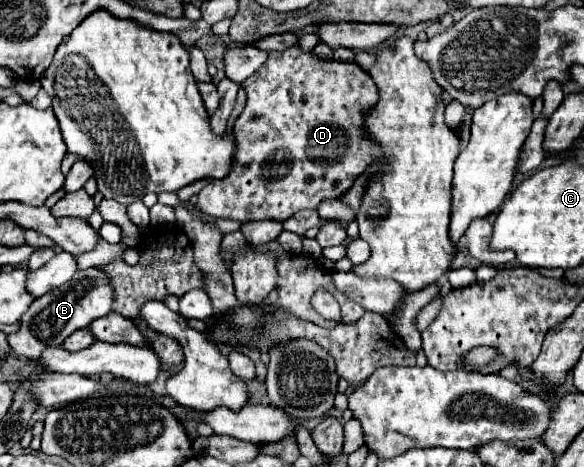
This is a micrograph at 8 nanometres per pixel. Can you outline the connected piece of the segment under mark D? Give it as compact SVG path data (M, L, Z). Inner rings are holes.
M290 48L290 50L284 50L282 54L278 52L270 52L268 54L268 60L252 74L248 76L244 82L242 82L242 88L246 90L246 96L248 96L248 102L244 106L244 112L238 116L236 124L234 124L234 138L236 138L236 164L230 172L230 176L222 178L222 180L214 180L214 182L208 182L200 194L198 194L198 210L208 214L208 216L214 216L214 218L232 218L232 220L238 220L238 222L252 222L252 220L278 220L278 222L284 222L288 220L290 216L294 216L298 210L316 210L316 206L322 202L322 200L328 200L332 198L332 192L346 192L350 186L352 186L352 180L356 180L362 172L364 172L364 166L370 162L366 160L366 156L374 156L378 152L378 144L372 144L368 142L364 136L362 136L362 120L360 120L360 114L372 106L372 102L378 100L376 96L376 84L374 80L370 78L370 74L366 70L362 70L358 64L354 62L338 62L338 60L326 60L326 62L320 62L312 56L312 52L302 52L298 48Z

